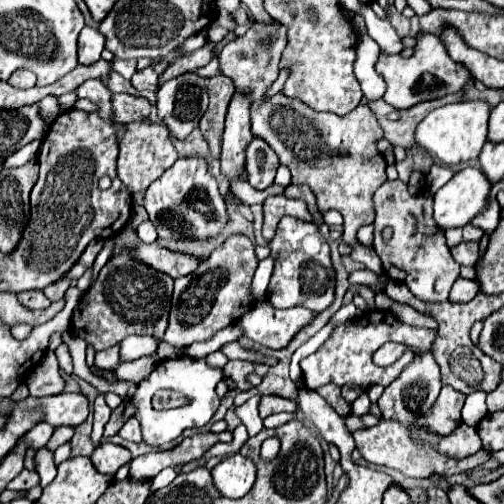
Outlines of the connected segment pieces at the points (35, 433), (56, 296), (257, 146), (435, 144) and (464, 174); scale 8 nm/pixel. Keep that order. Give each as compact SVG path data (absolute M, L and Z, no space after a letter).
M42 422L35 425L25 435L22 435L19 440L25 441L28 448L39 449L47 444L53 432L54 427Z
M58 279L54 285L48 285L48 287L44 289L44 293L46 293L46 297L48 297L50 301L60 301L60 299L64 297L64 293L66 293L68 287L70 287L70 281L68 281L68 279Z
M254 137L246 149L246 175L248 183L254 189L266 189L274 181L278 169L278 155L274 149L260 137Z
M484 101L450 103L450 105L430 111L418 123L418 127L414 131L414 139L420 147L430 151L432 157L436 157L444 165L456 165L456 163L468 161L468 159L476 159L486 141L488 115L490 115L490 107Z
M480 169L458 171L434 195L434 221L440 229L456 229L470 223L486 205L490 183Z

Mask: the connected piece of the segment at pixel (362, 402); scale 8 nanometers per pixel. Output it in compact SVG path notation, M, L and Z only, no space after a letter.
M364 391L356 401L352 401L352 403L350 403L350 409L352 409L354 415L364 415L364 413L368 413L368 409L370 409L370 397L368 397L368 393Z

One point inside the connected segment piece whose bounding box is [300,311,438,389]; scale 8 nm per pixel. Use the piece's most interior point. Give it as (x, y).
(344, 359)

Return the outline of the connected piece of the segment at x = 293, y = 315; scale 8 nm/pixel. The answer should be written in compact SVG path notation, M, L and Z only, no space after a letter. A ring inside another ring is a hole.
M260 301L254 309L246 311L236 325L248 339L270 349L282 349L290 343L294 333L298 333L298 329L308 325L312 319L314 313L302 307L274 309L270 303Z

